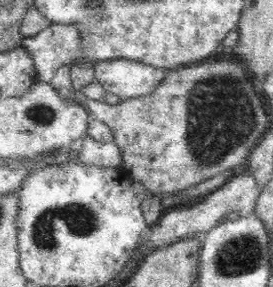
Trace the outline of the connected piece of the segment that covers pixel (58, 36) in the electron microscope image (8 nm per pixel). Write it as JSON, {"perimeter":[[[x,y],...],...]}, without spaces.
{"perimeter":[[[73,24],[46,27],[33,37],[24,37],[21,46],[33,58],[38,81],[45,83],[50,83],[63,65],[76,64],[83,55],[81,34]]]}

